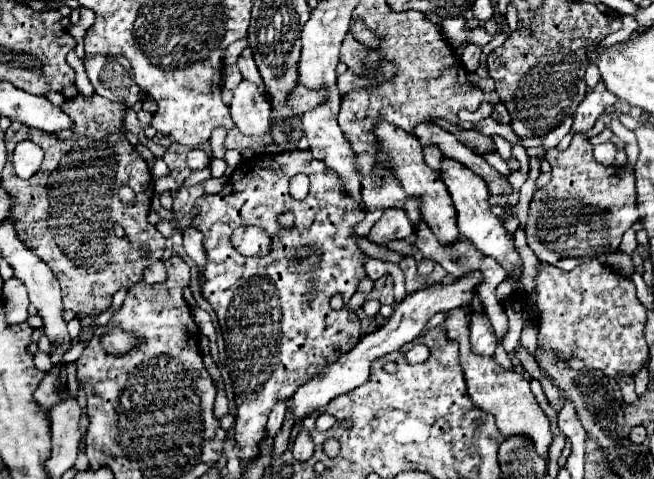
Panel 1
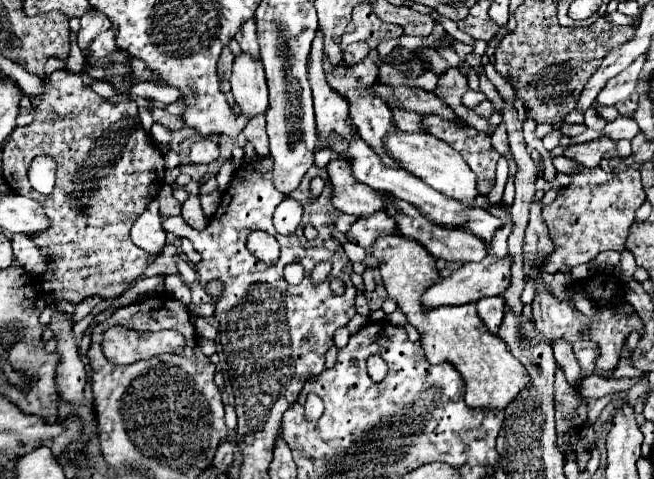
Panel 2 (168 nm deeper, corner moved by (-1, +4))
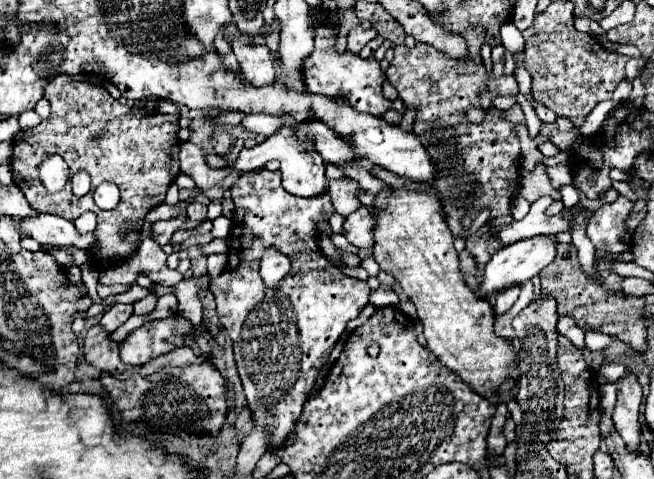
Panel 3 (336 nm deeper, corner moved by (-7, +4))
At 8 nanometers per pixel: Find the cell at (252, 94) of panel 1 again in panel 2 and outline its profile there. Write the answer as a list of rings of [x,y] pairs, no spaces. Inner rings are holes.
[[[237,56],[233,62],[231,76],[231,92],[241,110],[241,116],[255,118],[265,114],[267,110],[267,82],[265,72],[261,68],[261,60],[253,60],[251,56]]]

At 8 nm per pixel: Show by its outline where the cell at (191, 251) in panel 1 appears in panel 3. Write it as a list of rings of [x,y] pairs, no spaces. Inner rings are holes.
[[[193,202],[193,204],[187,208],[187,216],[189,216],[191,220],[203,222],[203,220],[207,220],[207,206],[205,206],[205,204],[199,204],[199,202]]]

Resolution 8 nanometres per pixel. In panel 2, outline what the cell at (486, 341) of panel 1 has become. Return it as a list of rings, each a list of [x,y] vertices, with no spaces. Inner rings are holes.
[[[493,296],[493,298],[479,300],[475,306],[477,306],[479,318],[481,318],[483,324],[487,326],[487,330],[489,330],[491,334],[497,334],[499,324],[503,322],[503,314],[505,314],[505,300],[499,298],[499,296]]]

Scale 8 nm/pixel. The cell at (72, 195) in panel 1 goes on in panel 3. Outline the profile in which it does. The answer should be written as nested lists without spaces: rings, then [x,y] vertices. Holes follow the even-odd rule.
[[[63,74],[57,76],[55,80],[49,82],[44,92],[44,98],[50,102],[51,116],[41,120],[39,126],[29,128],[29,130],[21,130],[13,142],[13,158],[11,158],[11,168],[13,168],[13,178],[15,184],[23,190],[27,202],[37,210],[37,212],[49,212],[49,214],[57,214],[61,218],[69,218],[75,220],[79,218],[79,214],[83,214],[85,210],[93,210],[99,218],[97,222],[97,250],[91,250],[95,254],[105,254],[105,256],[115,256],[115,260],[127,260],[133,256],[133,242],[135,240],[127,240],[121,242],[119,238],[119,228],[123,226],[123,222],[139,222],[143,220],[145,212],[151,210],[153,206],[161,204],[165,200],[167,188],[173,184],[173,180],[179,176],[179,138],[177,138],[177,130],[179,130],[179,118],[177,116],[167,116],[167,114],[159,114],[157,110],[147,110],[143,104],[133,104],[133,102],[119,102],[115,100],[103,86],[95,86],[95,84],[87,84],[87,82],[75,82],[71,80],[71,76]],[[93,106],[101,106],[95,108],[91,112],[91,116],[87,116],[87,110]],[[51,154],[59,154],[67,164],[73,164],[69,170],[71,174],[79,172],[79,170],[87,170],[91,174],[91,192],[83,198],[75,198],[71,194],[71,186],[67,184],[63,190],[55,192],[55,194],[45,194],[45,186],[39,180],[39,170],[37,166]],[[103,180],[115,182],[121,188],[121,202],[115,210],[99,210],[93,202],[93,190],[95,186],[99,186]]]

